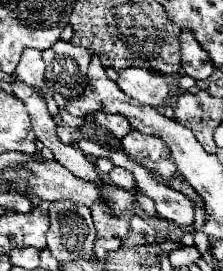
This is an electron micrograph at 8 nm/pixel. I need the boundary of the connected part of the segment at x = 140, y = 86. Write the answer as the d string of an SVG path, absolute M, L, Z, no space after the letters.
M144 67L120 69L116 85L128 97L152 107L162 107L164 101L170 97L170 87L166 83L166 77L148 73L148 69Z

